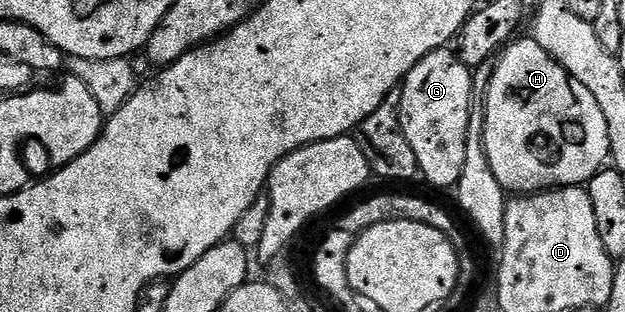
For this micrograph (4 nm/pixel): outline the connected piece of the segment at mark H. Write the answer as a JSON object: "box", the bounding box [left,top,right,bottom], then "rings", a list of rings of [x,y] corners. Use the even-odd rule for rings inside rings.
{"box":[483,39,609,194],"rings":[[[514,39],[505,45],[493,64],[493,77],[483,97],[485,106],[485,153],[495,178],[509,194],[536,194],[555,188],[588,185],[589,179],[606,167],[609,155],[607,118],[595,102],[595,94],[570,76],[568,70],[539,42]]]}

